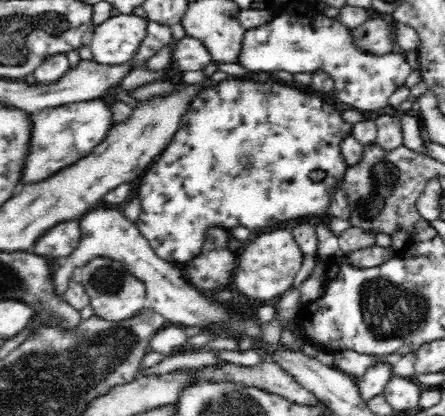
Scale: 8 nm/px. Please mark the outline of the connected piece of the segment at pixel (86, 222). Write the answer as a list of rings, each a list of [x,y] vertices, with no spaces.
[[[101,202],[89,208],[82,216],[78,217],[79,228],[81,229],[81,241],[73,253],[67,258],[60,259],[59,266],[54,266],[54,278],[52,282],[53,294],[61,298],[66,292],[71,278],[76,276],[77,270],[89,263],[94,258],[108,258],[119,261],[132,275],[145,282],[147,286],[147,306],[156,313],[163,316],[167,321],[175,322],[181,326],[204,325],[204,328],[217,328],[225,335],[247,336],[251,346],[256,347],[261,352],[265,351],[265,343],[262,340],[261,328],[253,320],[237,320],[237,315],[230,316],[223,305],[215,299],[209,300],[201,296],[197,289],[190,283],[183,282],[181,270],[169,264],[155,255],[151,250],[151,245],[145,238],[134,221],[123,215],[123,212],[109,208]]]

